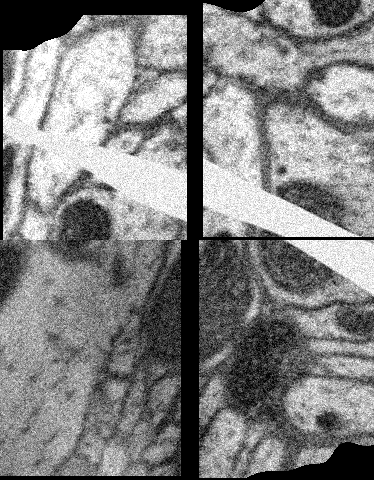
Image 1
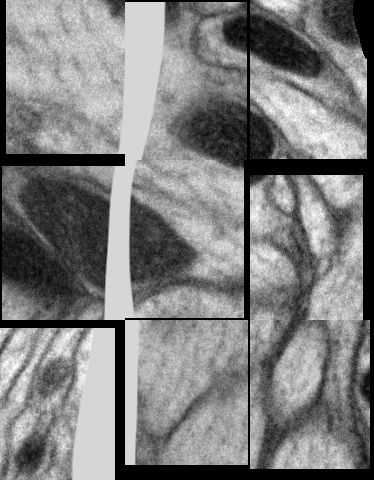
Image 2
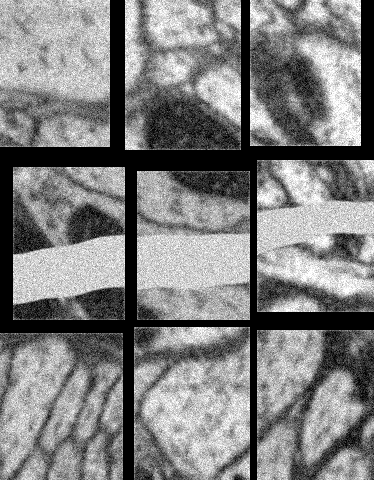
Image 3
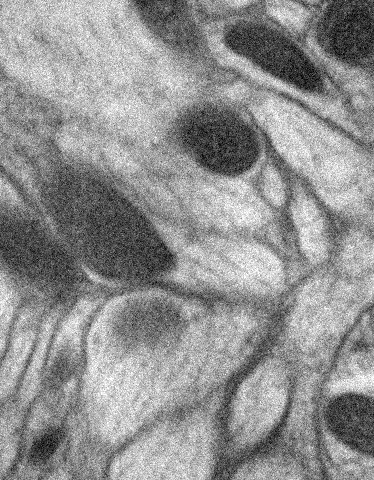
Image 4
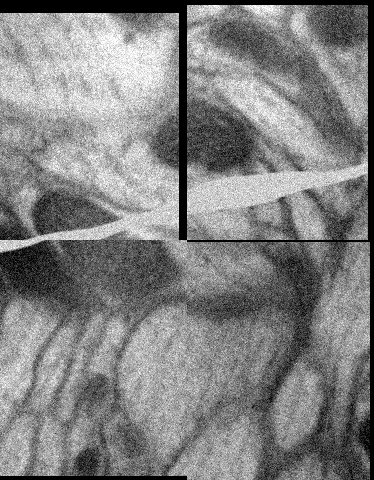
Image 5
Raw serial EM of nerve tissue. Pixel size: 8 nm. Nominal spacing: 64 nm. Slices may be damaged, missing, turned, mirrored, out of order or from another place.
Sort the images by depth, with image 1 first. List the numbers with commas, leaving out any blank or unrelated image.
1, 4, 2, 5, 3

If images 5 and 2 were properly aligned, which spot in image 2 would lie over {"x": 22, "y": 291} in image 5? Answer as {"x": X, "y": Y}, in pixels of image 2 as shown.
{"x": 8, "y": 273}

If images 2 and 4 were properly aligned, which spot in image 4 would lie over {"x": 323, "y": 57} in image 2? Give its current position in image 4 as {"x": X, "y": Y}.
{"x": 320, "y": 71}

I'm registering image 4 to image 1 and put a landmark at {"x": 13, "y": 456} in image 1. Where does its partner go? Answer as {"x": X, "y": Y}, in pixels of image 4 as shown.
{"x": 21, "y": 26}

